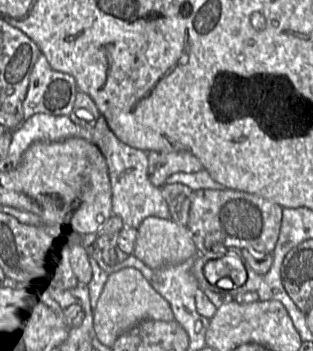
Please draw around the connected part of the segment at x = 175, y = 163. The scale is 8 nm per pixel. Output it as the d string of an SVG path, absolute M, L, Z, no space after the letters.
M159 152L159 162L155 172L150 175L151 183L161 188L165 185L168 177L175 173L196 173L204 169L201 161L191 153L188 152Z

